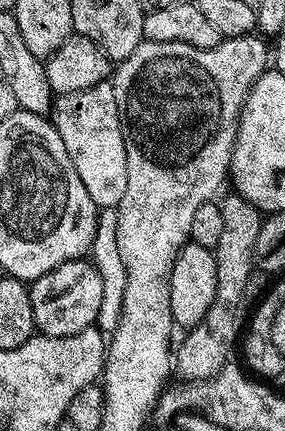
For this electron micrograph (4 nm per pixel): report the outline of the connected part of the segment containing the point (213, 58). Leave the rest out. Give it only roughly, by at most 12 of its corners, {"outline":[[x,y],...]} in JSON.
{"outline":[[264,38],[112,72],[127,185],[104,397],[152,412],[173,262],[230,168]]}

